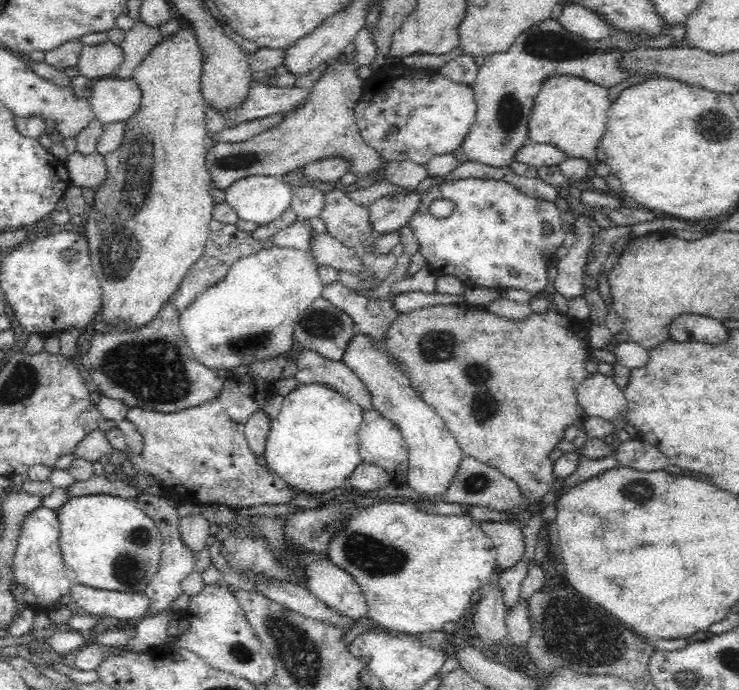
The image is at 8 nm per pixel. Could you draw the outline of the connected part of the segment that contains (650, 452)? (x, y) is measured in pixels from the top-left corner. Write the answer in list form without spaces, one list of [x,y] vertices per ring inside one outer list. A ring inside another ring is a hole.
[[[630,439],[626,442],[615,444],[614,455],[620,467],[633,468],[638,471],[659,471],[659,470],[677,470],[672,464],[669,464],[666,456],[644,441]]]

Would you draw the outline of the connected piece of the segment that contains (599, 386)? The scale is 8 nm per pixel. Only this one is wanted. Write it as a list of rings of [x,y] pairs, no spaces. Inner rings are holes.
[[[603,374],[590,375],[578,388],[577,402],[582,405],[588,418],[602,418],[616,424],[625,413],[627,402],[623,390],[612,377]]]

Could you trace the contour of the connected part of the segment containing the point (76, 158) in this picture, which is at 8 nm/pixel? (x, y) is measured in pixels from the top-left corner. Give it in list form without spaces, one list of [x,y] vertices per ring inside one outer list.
[[[78,153],[68,155],[66,172],[72,185],[86,186],[94,190],[106,179],[105,158],[98,153],[91,156],[82,156]]]

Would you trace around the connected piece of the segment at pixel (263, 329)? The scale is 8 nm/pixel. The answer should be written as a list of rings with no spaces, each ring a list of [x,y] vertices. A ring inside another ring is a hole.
[[[273,245],[236,260],[222,280],[181,312],[179,325],[194,359],[208,369],[230,371],[290,354],[297,318],[321,296],[323,282],[314,260],[300,249]]]

